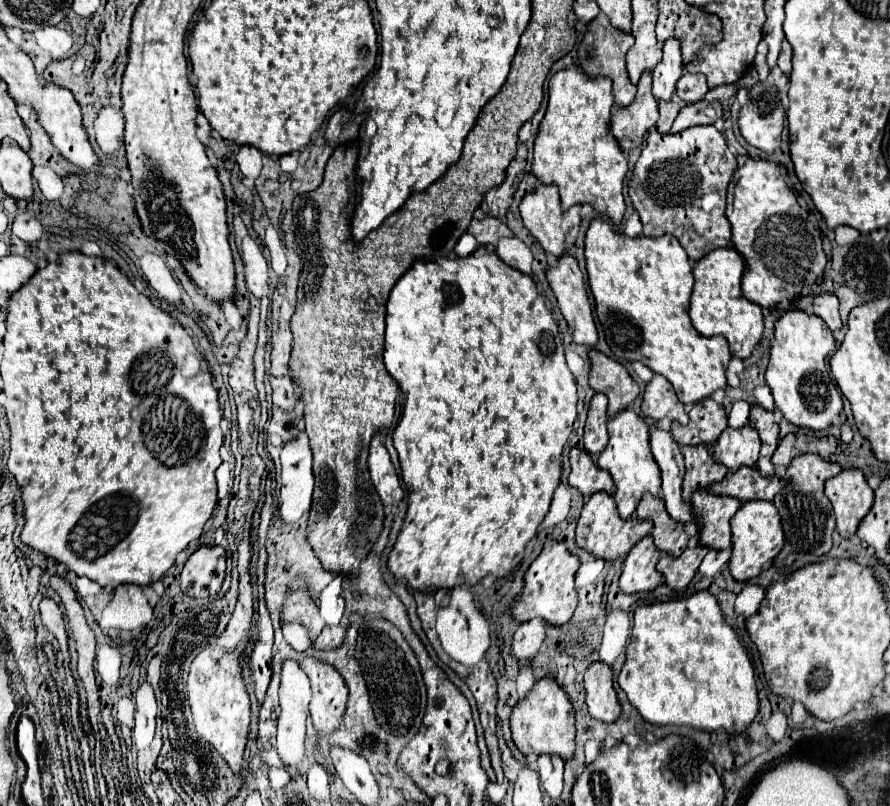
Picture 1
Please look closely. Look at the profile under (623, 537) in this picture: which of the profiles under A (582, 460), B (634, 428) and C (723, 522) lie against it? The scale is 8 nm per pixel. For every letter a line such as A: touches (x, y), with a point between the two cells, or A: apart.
A: touches (599, 491)
B: touches (618, 510)
C: apart

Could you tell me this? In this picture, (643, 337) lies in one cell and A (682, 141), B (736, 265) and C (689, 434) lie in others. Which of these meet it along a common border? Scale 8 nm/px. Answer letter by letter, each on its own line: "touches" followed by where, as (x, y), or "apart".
A: touches (676, 239)
B: touches (691, 319)
C: touches (699, 400)

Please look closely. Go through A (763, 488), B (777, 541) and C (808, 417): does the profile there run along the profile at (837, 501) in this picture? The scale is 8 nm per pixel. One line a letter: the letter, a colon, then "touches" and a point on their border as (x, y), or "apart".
A: apart
B: apart
C: apart

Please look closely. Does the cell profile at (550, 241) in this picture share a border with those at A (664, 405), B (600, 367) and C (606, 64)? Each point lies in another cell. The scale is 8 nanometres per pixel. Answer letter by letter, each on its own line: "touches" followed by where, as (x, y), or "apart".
A: apart
B: apart
C: apart

